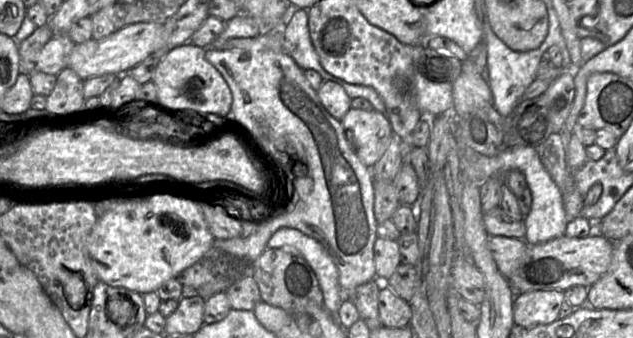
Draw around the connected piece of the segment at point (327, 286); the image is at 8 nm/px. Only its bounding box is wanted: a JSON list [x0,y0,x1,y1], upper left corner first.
[267,228,343,317]

